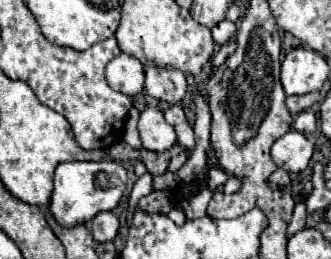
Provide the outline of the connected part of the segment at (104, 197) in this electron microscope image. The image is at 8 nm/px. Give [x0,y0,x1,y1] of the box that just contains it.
[49,159,127,227]

